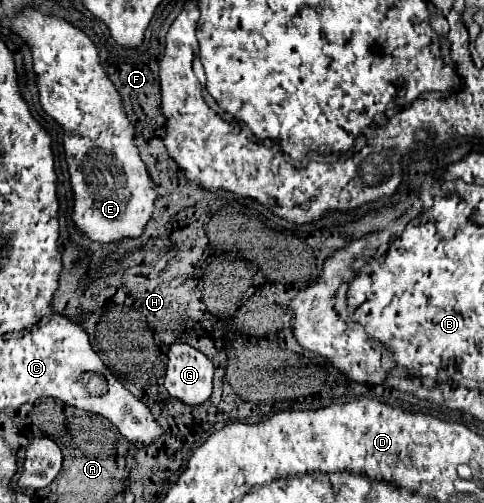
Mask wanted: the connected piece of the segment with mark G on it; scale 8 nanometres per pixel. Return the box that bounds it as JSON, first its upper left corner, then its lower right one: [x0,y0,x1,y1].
[164,343,212,405]

